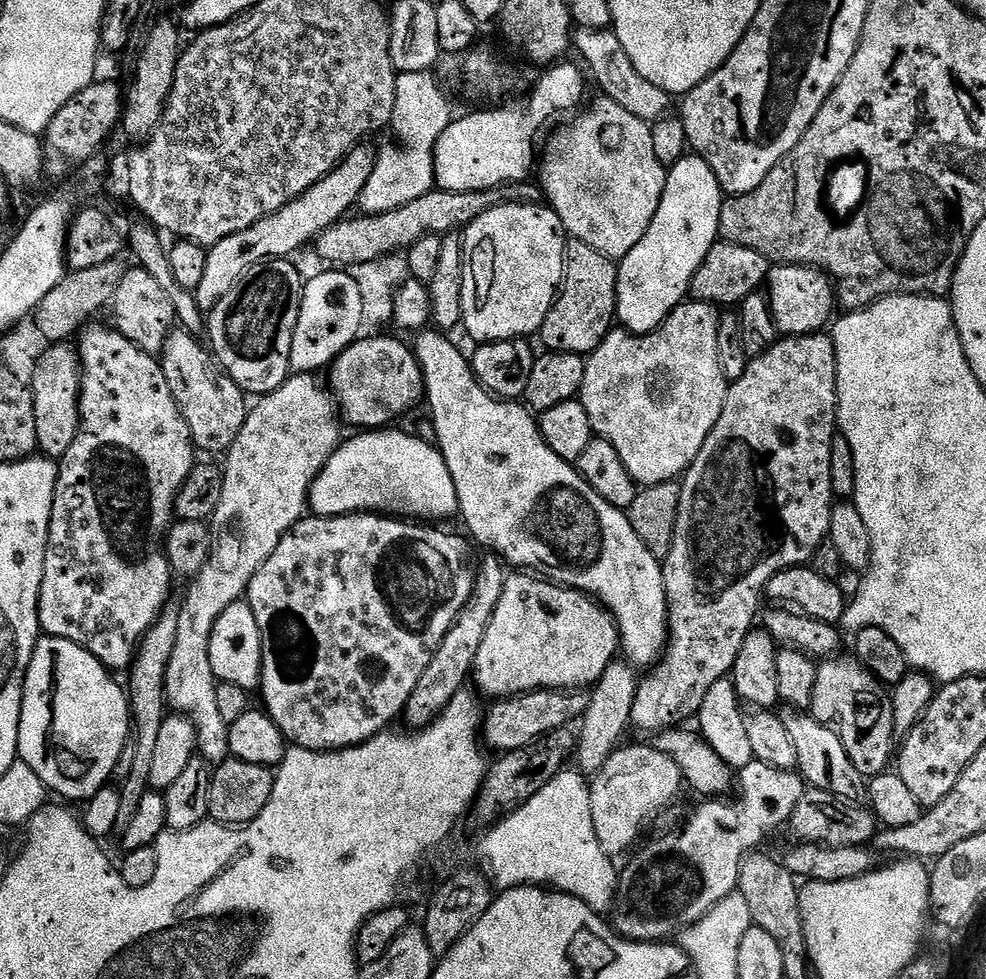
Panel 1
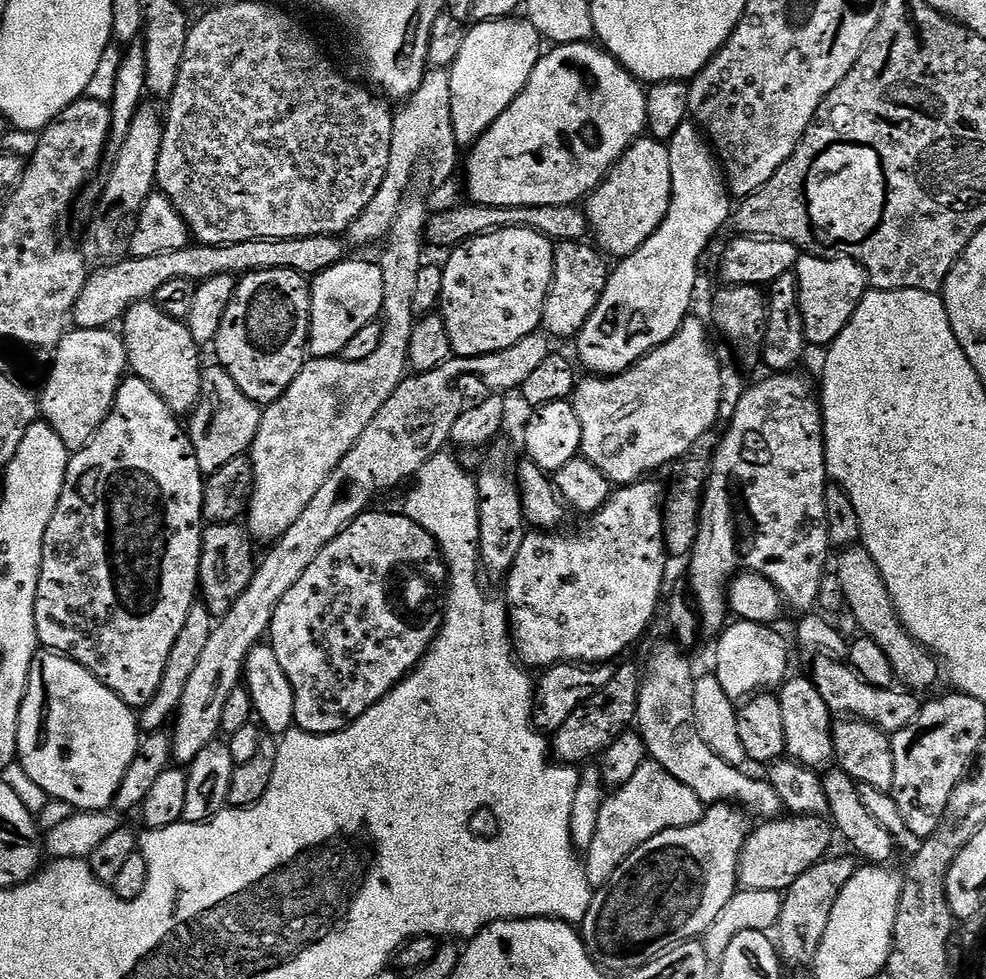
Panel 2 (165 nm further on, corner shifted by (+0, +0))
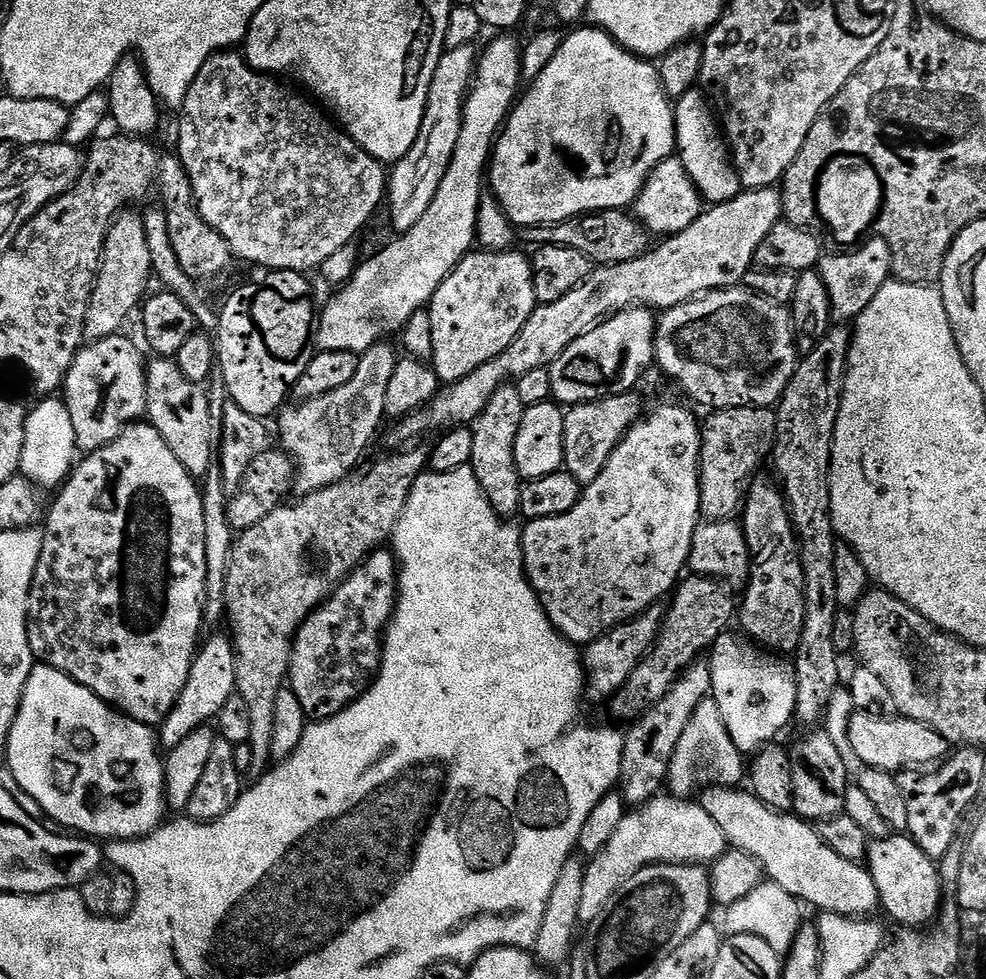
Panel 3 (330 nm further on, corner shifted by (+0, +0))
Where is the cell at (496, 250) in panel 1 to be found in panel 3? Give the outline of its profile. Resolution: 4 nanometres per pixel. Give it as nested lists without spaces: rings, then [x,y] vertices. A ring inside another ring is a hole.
[[[472,250],[463,256],[458,266],[438,286],[426,310],[430,314],[430,330],[434,334],[434,350],[430,361],[437,378],[444,384],[453,384],[466,378],[478,366],[489,364],[498,354],[518,338],[518,330],[526,326],[530,314],[538,307],[534,294],[532,262],[527,255],[515,250]]]

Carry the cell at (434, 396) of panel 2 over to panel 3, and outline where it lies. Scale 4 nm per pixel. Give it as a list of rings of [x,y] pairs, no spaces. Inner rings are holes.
[[[775,187],[741,190],[737,196],[730,198],[730,202],[705,207],[700,217],[690,222],[690,226],[686,226],[686,230],[661,239],[657,243],[660,244],[657,248],[656,245],[649,247],[648,251],[638,259],[621,264],[601,264],[593,267],[588,273],[588,279],[574,286],[570,294],[562,294],[558,302],[536,307],[530,314],[526,326],[518,330],[518,338],[514,338],[514,342],[510,342],[510,346],[506,346],[502,354],[498,354],[489,364],[478,366],[470,374],[466,374],[466,378],[456,380],[453,384],[444,384],[431,403],[403,417],[397,423],[400,425],[392,432],[393,438],[412,442],[415,441],[412,440],[415,436],[424,436],[427,432],[439,433],[452,425],[471,425],[472,421],[478,418],[478,414],[486,410],[486,402],[490,402],[494,390],[498,390],[502,384],[519,380],[522,374],[530,374],[530,370],[551,369],[552,363],[563,354],[566,346],[570,346],[570,342],[582,338],[582,334],[595,328],[601,320],[622,312],[625,308],[633,306],[645,306],[653,310],[673,308],[679,304],[685,304],[688,300],[695,300],[697,296],[703,296],[705,292],[739,285],[753,267],[756,251],[762,244],[762,238],[766,238],[766,234],[770,234],[770,230],[774,230],[774,226],[781,223],[783,214],[784,197]]]

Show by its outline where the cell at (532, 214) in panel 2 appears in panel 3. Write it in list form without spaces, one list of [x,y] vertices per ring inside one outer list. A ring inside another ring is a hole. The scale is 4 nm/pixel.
[[[611,208],[605,212],[587,212],[582,218],[563,220],[557,224],[542,224],[538,228],[520,228],[519,239],[524,239],[531,246],[553,244],[566,246],[586,254],[593,265],[621,264],[643,256],[650,247],[650,233],[631,211]]]

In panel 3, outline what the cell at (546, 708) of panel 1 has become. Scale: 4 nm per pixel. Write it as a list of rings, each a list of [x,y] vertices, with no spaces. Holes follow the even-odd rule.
[[[657,602],[649,606],[645,612],[632,620],[622,622],[614,626],[597,640],[591,640],[583,645],[582,663],[586,677],[585,695],[594,702],[607,701],[614,693],[623,688],[626,680],[640,664],[642,658],[654,646],[654,642],[660,637],[660,628],[664,624],[666,608],[663,603]]]

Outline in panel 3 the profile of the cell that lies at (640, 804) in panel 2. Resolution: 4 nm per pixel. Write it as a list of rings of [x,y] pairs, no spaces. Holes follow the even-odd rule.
[[[659,794],[648,800],[645,804],[633,807],[625,811],[622,822],[618,822],[618,830],[614,830],[606,846],[597,856],[591,857],[587,861],[584,869],[584,881],[582,882],[582,903],[578,914],[580,915],[580,924],[587,926],[591,924],[594,918],[598,918],[602,906],[610,902],[610,894],[626,882],[626,878],[633,876],[640,868],[648,864],[698,864],[707,865],[716,860],[729,847],[728,839],[722,834],[722,829],[710,814],[698,802],[693,802],[688,798],[677,798],[671,794]]]

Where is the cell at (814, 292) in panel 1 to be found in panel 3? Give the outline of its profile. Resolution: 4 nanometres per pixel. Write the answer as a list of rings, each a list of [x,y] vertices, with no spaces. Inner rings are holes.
[[[868,238],[855,250],[836,250],[833,256],[821,255],[818,271],[830,294],[833,321],[855,322],[892,276],[892,251],[886,241]]]

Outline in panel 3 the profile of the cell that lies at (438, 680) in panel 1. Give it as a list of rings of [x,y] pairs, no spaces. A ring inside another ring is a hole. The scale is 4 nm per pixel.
[[[515,383],[502,384],[498,390],[494,390],[490,402],[486,402],[486,410],[482,410],[482,414],[478,414],[478,418],[470,425],[474,438],[474,446],[470,449],[470,467],[490,506],[494,506],[497,514],[505,518],[515,517],[520,510],[522,481],[514,462],[514,438],[518,434],[518,426],[522,426],[525,407]]]

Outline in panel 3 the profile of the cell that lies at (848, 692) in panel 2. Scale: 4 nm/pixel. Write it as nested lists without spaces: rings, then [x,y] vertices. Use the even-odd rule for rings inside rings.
[[[855,711],[850,718],[849,736],[851,747],[864,768],[877,768],[893,774],[939,765],[950,752],[948,740],[942,738],[938,730],[899,714],[875,716],[869,712]]]

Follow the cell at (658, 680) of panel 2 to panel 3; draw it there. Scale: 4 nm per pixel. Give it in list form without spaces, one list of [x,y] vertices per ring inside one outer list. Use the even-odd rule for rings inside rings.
[[[708,786],[699,793],[698,803],[704,807],[706,814],[710,814],[710,818],[714,818],[714,822],[718,822],[729,845],[755,858],[760,863],[763,875],[771,883],[777,884],[782,890],[786,890],[787,894],[795,896],[805,905],[813,904],[816,910],[864,918],[880,908],[880,891],[874,886],[874,878],[863,863],[855,864],[834,854],[834,850],[826,846],[819,831],[809,821],[801,820],[791,811],[779,812],[766,806],[757,796],[753,796],[751,791],[736,791],[740,790],[733,790],[728,786]]]

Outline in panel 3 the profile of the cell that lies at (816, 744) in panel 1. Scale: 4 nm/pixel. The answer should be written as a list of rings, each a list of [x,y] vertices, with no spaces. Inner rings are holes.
[[[889,834],[886,836],[881,836],[879,838],[873,839],[868,845],[868,858],[866,861],[866,867],[868,873],[874,878],[874,886],[878,891],[880,891],[880,908],[883,911],[888,911],[894,919],[897,920],[897,925],[907,926],[909,928],[920,928],[921,926],[928,926],[931,920],[935,921],[937,919],[940,905],[942,903],[942,895],[940,896],[940,891],[942,891],[942,885],[940,882],[940,869],[938,867],[937,861],[931,860],[928,855],[925,854],[919,846],[914,843],[912,837],[907,834]]]

